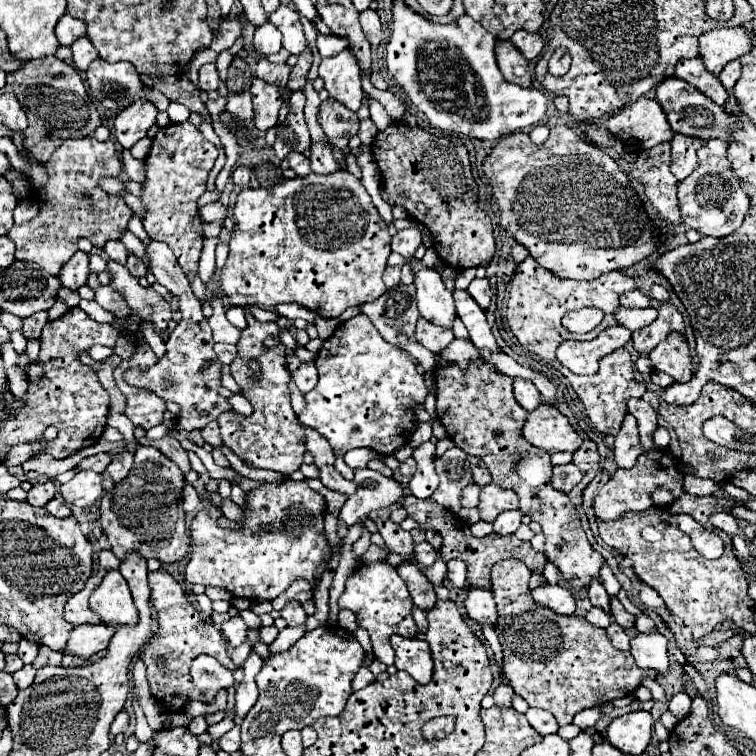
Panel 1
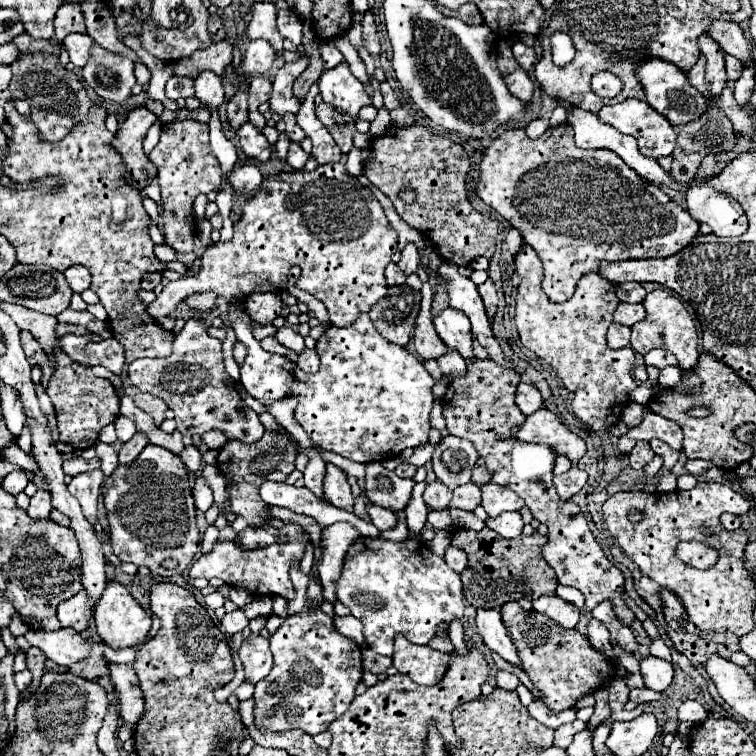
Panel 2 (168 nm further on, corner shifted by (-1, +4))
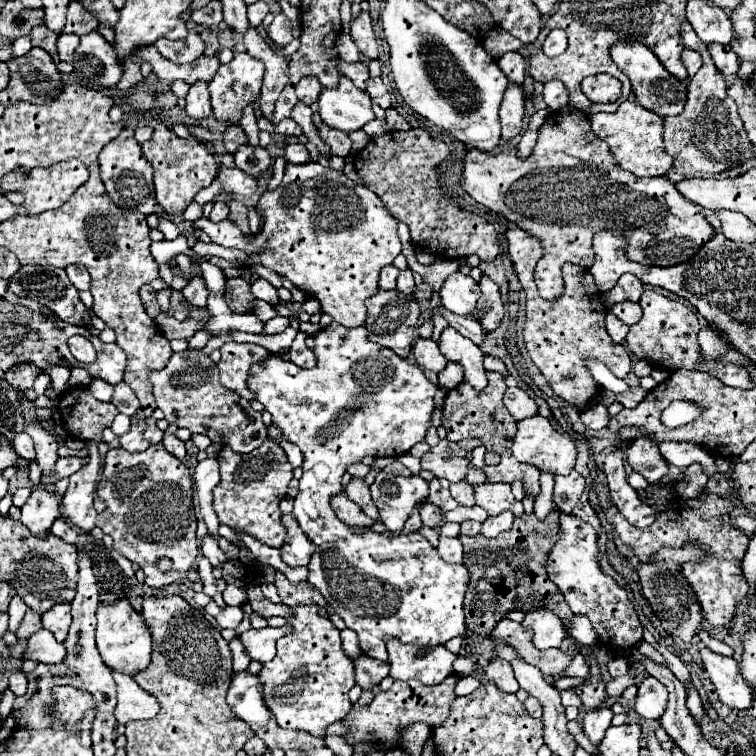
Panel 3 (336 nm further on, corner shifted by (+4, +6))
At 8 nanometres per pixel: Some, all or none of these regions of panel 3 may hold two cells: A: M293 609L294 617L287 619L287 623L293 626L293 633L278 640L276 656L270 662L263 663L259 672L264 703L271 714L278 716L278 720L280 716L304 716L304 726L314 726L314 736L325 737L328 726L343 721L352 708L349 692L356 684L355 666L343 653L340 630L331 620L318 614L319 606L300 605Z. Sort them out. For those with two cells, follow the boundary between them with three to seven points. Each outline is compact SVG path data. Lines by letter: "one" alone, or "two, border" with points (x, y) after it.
A: one

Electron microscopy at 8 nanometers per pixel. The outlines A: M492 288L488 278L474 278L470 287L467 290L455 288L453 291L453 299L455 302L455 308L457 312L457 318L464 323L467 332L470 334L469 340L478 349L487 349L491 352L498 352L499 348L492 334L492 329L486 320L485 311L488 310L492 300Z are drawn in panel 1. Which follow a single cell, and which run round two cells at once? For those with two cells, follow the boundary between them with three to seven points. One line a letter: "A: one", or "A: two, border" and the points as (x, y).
A: two, border (466, 291), (474, 301), (484, 311)

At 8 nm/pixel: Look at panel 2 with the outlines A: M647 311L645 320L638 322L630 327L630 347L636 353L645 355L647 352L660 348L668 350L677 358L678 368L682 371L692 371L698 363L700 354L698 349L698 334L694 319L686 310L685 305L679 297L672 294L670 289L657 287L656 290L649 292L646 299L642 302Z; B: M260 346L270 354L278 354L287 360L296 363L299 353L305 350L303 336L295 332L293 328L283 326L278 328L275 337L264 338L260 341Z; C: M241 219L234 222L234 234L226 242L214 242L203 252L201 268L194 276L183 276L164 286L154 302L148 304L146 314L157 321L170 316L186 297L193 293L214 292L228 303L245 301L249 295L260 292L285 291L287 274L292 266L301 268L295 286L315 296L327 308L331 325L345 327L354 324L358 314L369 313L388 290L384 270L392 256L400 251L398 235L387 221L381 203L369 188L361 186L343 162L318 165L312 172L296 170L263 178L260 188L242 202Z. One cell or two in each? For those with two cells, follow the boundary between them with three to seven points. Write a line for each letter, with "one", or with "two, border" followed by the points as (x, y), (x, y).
A: one
B: two, border (274, 337), (286, 346), (298, 354)
C: one

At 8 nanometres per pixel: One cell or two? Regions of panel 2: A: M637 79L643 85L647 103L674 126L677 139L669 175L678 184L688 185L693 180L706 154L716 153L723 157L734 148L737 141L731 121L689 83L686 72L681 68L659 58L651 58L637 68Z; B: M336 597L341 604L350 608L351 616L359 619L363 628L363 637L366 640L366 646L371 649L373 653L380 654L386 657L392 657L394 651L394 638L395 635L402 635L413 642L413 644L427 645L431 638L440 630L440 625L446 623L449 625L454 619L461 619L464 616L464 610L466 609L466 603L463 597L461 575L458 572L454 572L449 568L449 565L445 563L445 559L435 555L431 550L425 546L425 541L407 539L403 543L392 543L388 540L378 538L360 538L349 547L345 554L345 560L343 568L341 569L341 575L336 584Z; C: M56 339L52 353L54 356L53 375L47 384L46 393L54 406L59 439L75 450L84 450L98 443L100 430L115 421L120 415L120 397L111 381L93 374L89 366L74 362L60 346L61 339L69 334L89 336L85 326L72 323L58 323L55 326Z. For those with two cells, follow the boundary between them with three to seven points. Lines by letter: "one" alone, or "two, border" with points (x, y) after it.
A: two, border (709, 102), (707, 110), (696, 119), (674, 126)
B: one
C: one

